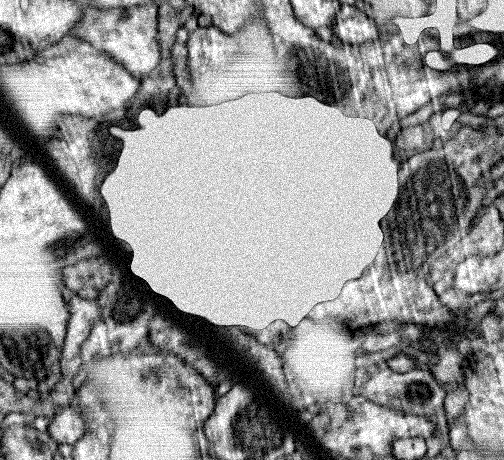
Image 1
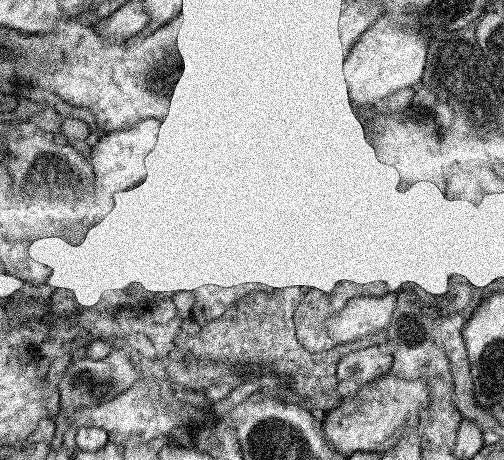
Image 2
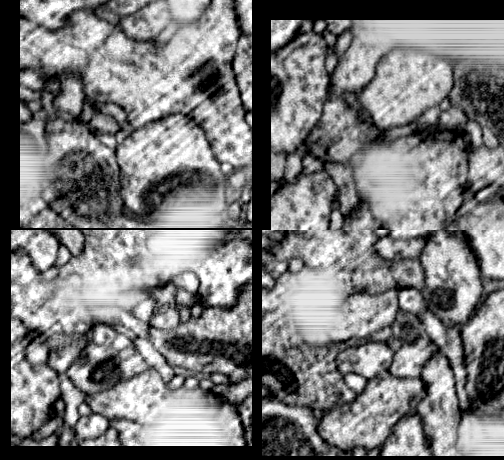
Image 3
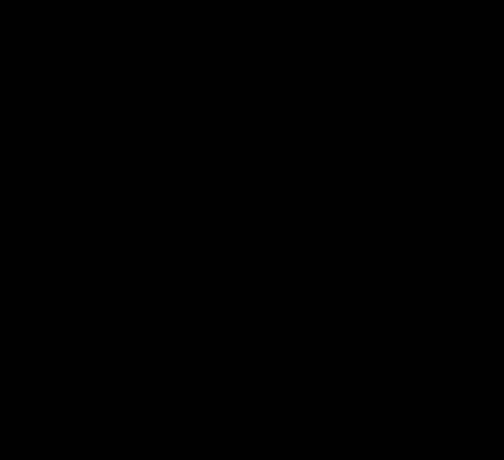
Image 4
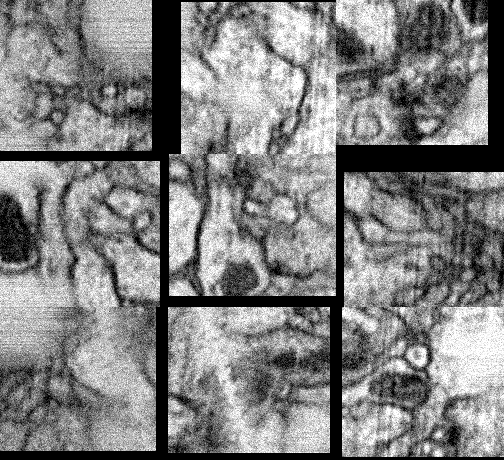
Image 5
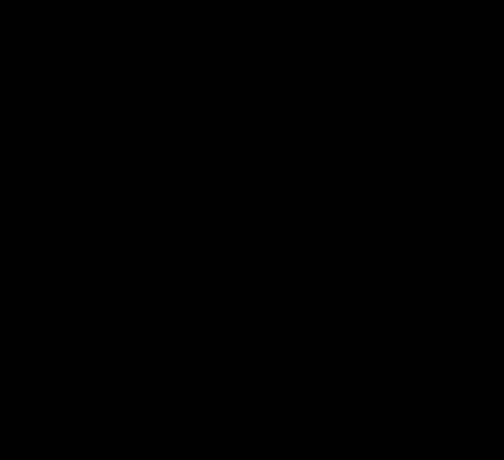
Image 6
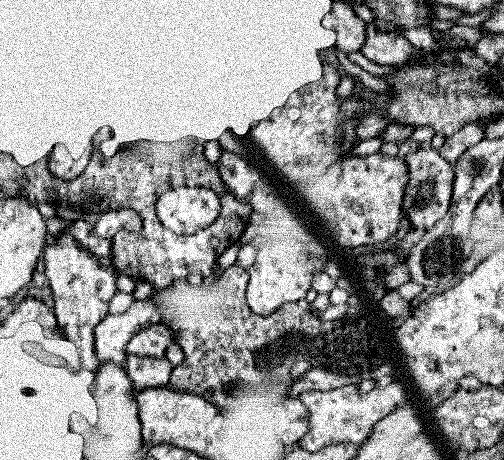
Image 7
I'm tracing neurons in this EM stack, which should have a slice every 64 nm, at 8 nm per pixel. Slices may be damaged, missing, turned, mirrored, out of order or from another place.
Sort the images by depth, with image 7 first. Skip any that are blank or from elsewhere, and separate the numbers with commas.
7, 5, 3, 2, 1

